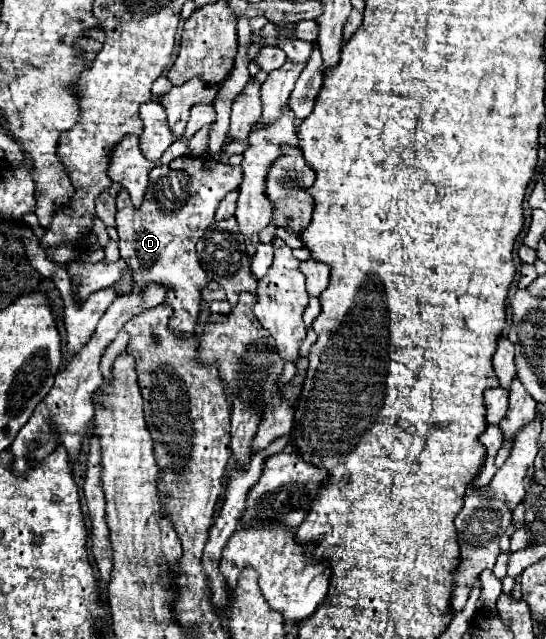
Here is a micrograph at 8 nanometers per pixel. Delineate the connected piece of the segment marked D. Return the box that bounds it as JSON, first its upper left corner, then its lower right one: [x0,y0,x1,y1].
[117,157,243,337]

